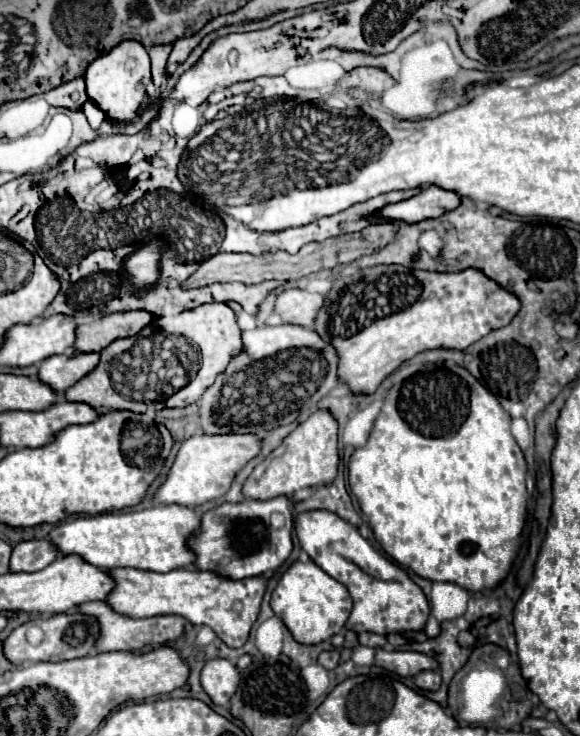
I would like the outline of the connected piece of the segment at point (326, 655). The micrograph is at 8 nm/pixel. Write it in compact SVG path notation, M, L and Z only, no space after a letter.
M338 650L322 652L322 654L318 656L318 662L320 662L326 670L334 670L334 668L338 666L338 662L340 662L340 654L338 654Z

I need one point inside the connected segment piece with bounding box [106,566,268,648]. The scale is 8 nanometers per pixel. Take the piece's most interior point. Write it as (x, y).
(230, 608)

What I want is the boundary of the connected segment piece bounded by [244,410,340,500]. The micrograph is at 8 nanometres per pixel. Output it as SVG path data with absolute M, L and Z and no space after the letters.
M318 410L254 468L244 484L244 496L254 500L270 500L282 494L290 496L306 486L330 484L338 474L338 464L338 422L328 410Z

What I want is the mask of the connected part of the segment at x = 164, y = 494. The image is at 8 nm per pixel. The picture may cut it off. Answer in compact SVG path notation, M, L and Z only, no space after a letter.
M194 434L184 440L166 482L156 492L156 504L194 506L224 496L234 476L260 454L262 440L256 434Z

